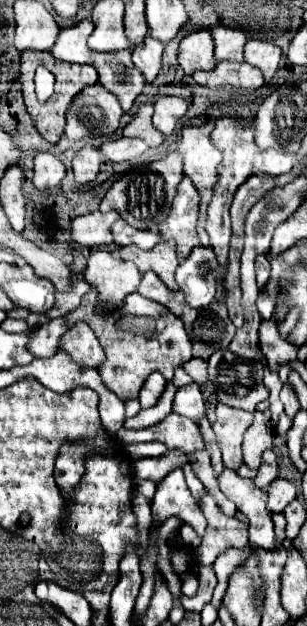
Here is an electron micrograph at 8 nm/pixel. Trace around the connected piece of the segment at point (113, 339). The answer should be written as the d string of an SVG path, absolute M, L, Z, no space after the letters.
M91 289L89 293L83 295L81 305L73 309L69 315L51 319L39 327L31 329L31 339L29 339L29 351L33 357L51 357L57 351L59 337L73 327L75 321L85 321L93 333L97 335L99 343L103 345L103 351L107 355L105 363L99 367L101 377L105 379L105 385L109 391L113 391L121 401L127 399L137 399L139 389L143 381L153 373L159 371L167 381L171 381L175 367L181 367L185 361L189 361L191 355L191 339L185 333L183 321L175 317L167 307L141 297L139 293L127 295L127 305L119 313L109 313L107 317L95 313L97 305L97 293Z

